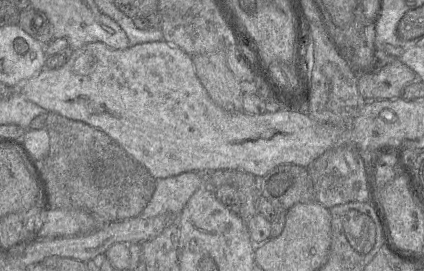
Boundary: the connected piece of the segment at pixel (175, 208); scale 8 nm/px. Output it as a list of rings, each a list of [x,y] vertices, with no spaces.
[[[184,172],[177,176],[156,179],[156,188],[141,217],[151,218],[170,213],[179,217],[192,195],[204,185],[206,173]]]

